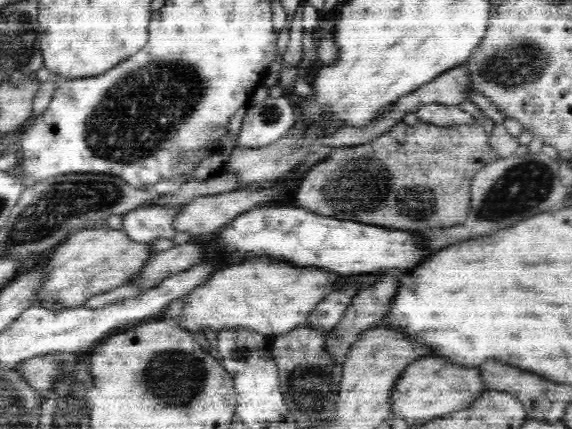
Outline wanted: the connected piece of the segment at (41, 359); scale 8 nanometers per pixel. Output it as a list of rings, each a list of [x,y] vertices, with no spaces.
[[[48,353],[23,360],[22,375],[31,387],[45,393],[50,389],[65,362],[59,360],[60,353]]]

